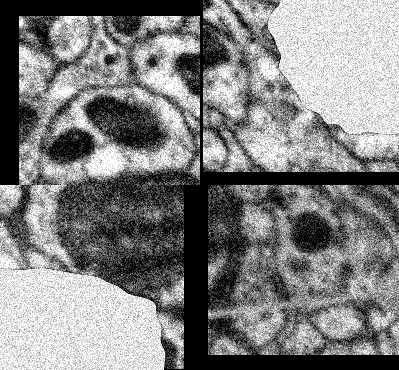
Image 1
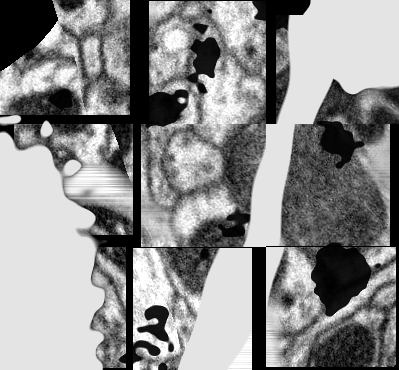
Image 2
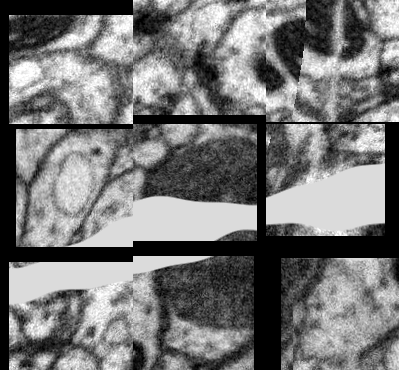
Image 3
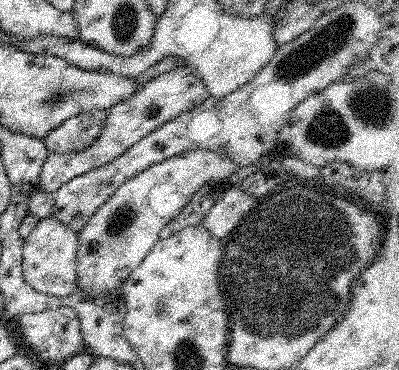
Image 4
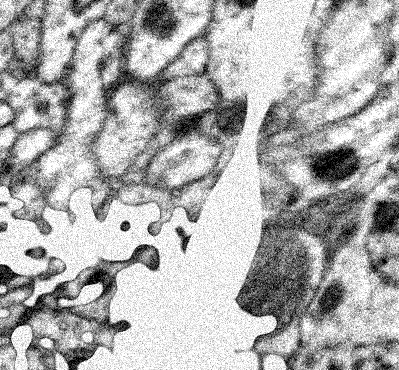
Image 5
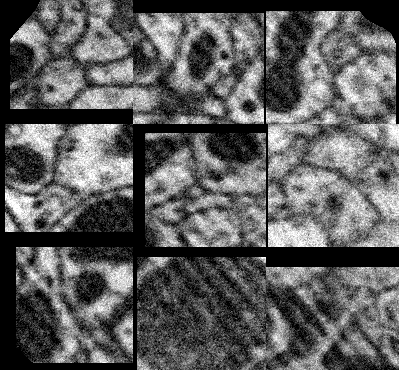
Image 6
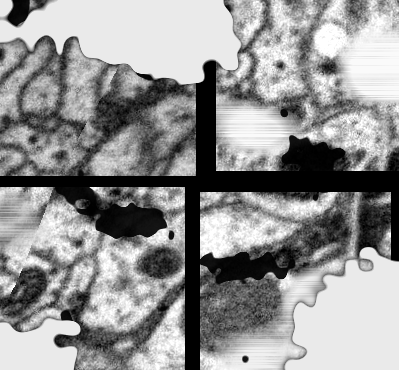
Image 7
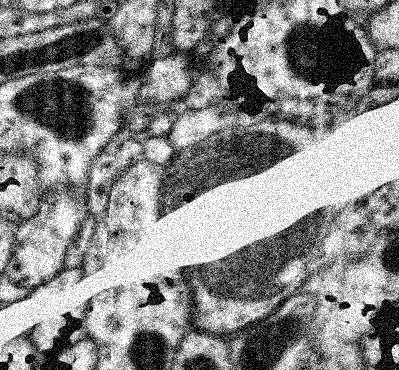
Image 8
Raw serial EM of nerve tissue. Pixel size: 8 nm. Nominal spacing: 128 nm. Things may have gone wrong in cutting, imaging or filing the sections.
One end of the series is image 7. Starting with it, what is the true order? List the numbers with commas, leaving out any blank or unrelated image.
7, 5, 2, 6, 1, 4, 3, 8

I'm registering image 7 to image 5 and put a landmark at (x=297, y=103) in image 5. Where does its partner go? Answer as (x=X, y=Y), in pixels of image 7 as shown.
(x=307, y=103)

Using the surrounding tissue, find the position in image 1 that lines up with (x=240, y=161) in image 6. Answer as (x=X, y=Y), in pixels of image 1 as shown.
(x=276, y=124)

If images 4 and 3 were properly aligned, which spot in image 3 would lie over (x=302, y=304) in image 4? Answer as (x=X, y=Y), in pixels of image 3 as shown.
(x=230, y=298)

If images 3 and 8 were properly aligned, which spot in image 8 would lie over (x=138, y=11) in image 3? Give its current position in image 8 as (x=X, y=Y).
(x=133, y=57)

